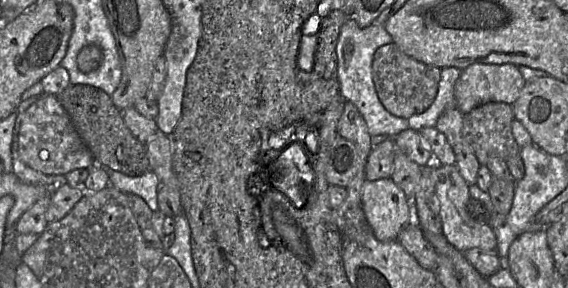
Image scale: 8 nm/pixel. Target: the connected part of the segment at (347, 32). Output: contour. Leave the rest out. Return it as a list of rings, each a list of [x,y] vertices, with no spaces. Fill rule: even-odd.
[[[347,17],[341,26],[336,44],[336,71],[342,98],[356,106],[365,120],[369,134],[371,136],[385,135],[389,138],[395,138],[400,132],[410,128],[409,121],[405,118],[396,117],[385,109],[377,95],[372,76],[372,63],[376,50],[389,43],[392,43],[392,37],[383,24],[372,22],[369,26],[360,28],[354,18]],[[346,43],[353,46],[352,57],[349,62],[344,59]]]

